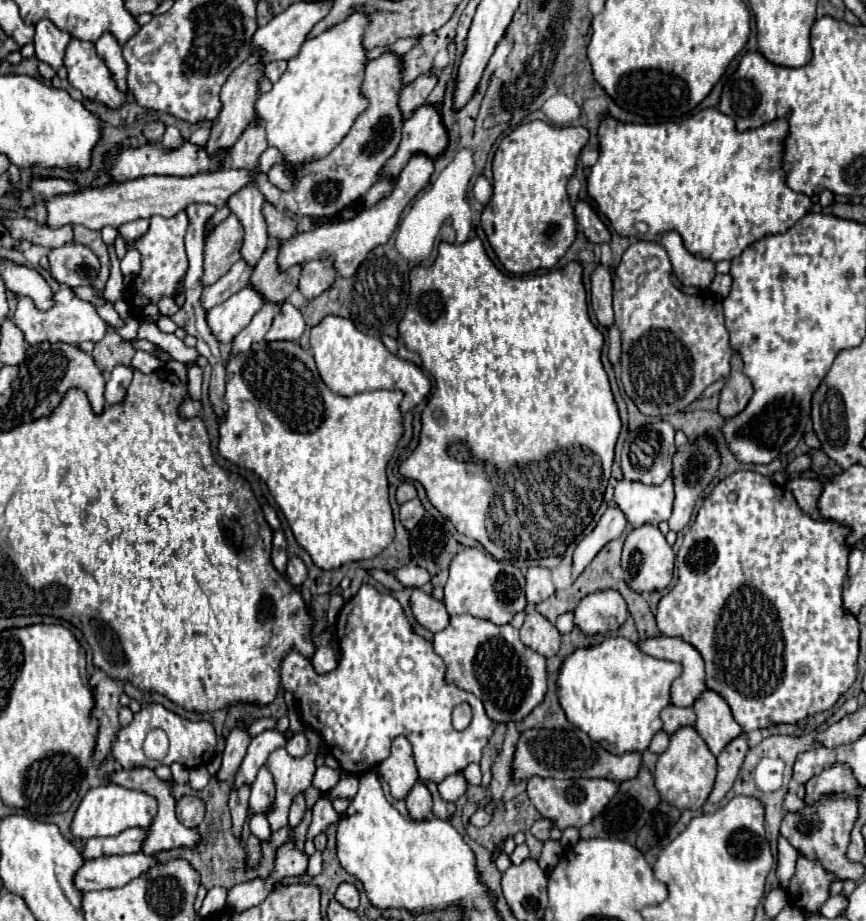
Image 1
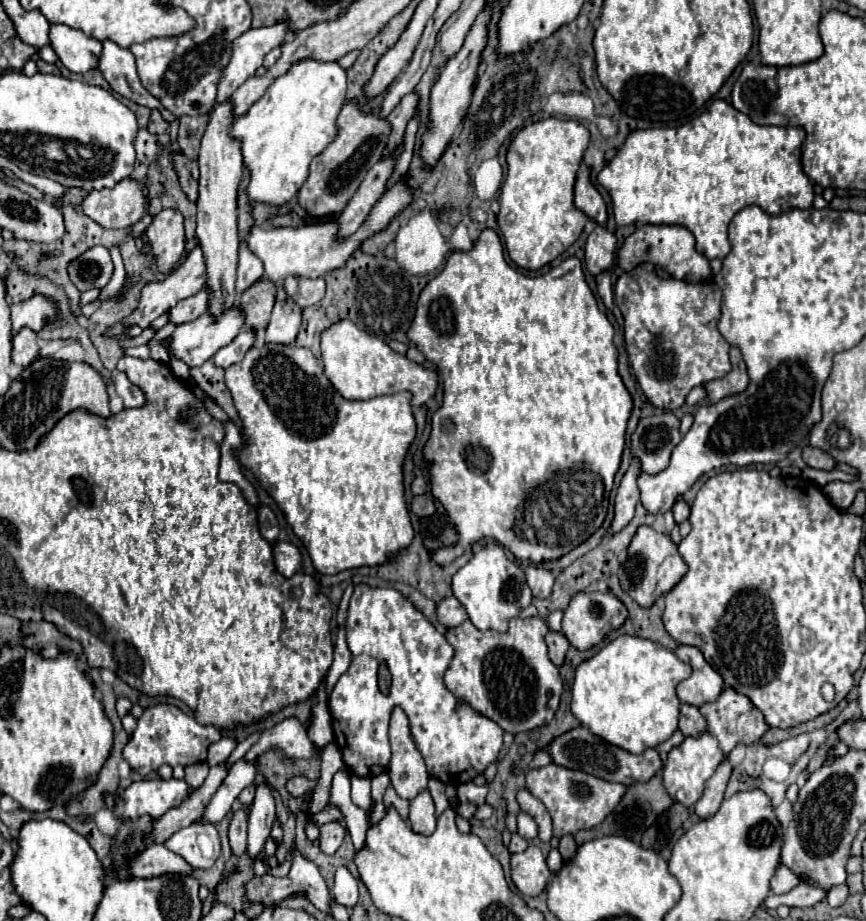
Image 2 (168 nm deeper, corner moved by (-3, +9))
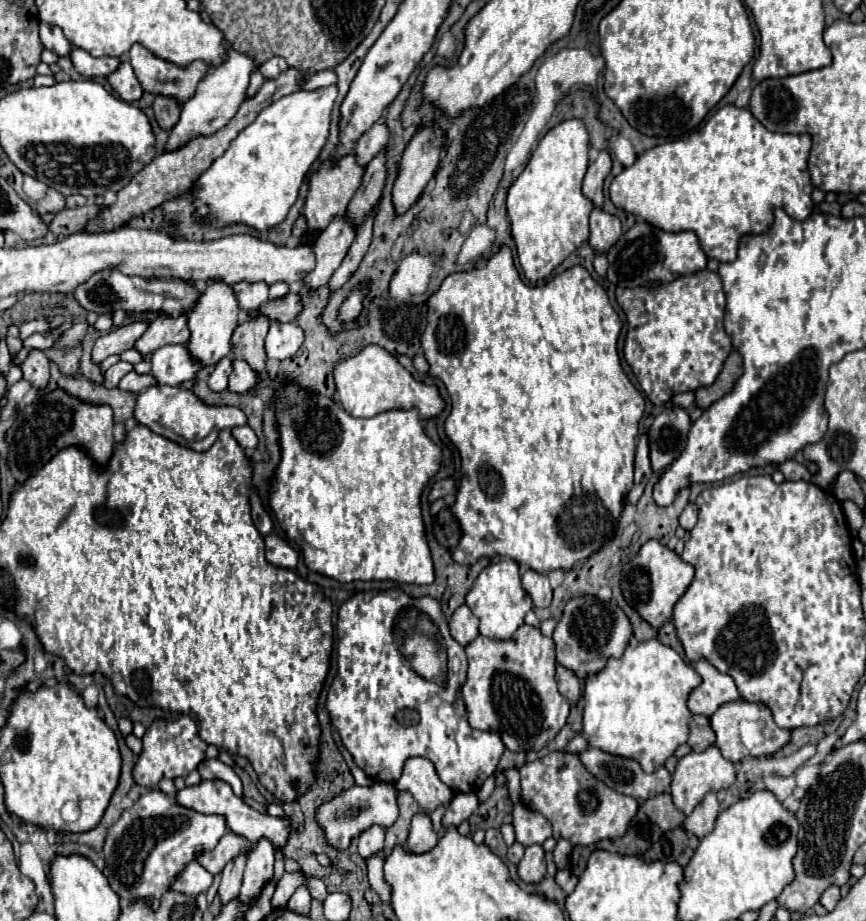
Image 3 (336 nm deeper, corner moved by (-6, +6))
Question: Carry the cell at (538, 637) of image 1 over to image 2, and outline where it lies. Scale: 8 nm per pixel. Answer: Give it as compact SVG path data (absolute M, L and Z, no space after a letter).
M549 632L547 638L545 638L545 642L547 642L547 648L549 648L549 658L551 658L551 662L553 662L557 668L561 668L563 662L565 662L565 654L567 654L569 642L563 638L561 632Z

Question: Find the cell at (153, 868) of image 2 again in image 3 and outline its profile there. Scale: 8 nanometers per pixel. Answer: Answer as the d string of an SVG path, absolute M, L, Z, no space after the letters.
M190 861L190 865L186 865L186 869L174 879L172 889L186 895L198 895L210 887L212 879L214 877L198 861Z

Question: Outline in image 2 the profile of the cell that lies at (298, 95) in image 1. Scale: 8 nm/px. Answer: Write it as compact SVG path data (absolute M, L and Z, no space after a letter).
M307 58L291 66L287 74L279 76L267 88L263 98L255 102L255 106L251 106L247 116L237 118L233 122L229 136L233 140L239 140L243 152L243 166L249 170L249 186L247 186L249 202L283 206L293 196L297 196L301 184L309 174L311 160L323 152L323 148L327 146L327 142L331 142L331 138L335 138L337 130L335 122L345 100L345 90L347 90L347 72L337 62L315 62Z

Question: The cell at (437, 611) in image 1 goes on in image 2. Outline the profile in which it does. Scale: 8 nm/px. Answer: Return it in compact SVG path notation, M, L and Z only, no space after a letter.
M453 596L453 598L445 598L443 602L437 604L437 620L445 626L445 628L455 628L459 624L463 624L467 620L467 612L463 610L463 604Z

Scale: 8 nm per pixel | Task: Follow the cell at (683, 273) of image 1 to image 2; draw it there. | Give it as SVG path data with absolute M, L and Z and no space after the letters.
M655 224L639 226L629 238L625 238L623 246L617 250L615 262L621 272L631 272L639 264L653 264L669 272L673 278L685 282L705 282L711 278L709 260L695 250L695 238L685 226L655 226Z

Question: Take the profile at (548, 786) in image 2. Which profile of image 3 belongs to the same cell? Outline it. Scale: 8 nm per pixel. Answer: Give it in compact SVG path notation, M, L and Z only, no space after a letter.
M556 751L532 763L524 763L520 767L520 779L522 803L532 811L540 811L552 823L554 839L564 837L574 845L592 845L606 837L620 837L638 809L638 801L634 797L602 785L602 781L582 767L574 753Z

